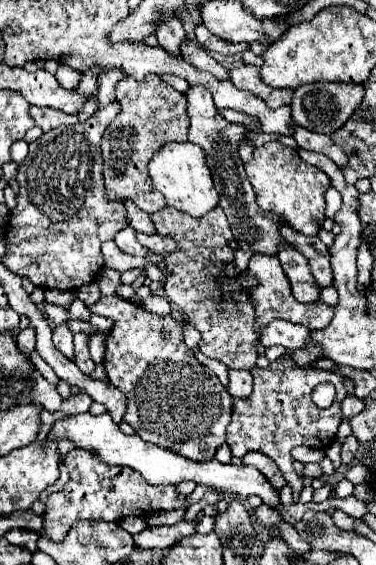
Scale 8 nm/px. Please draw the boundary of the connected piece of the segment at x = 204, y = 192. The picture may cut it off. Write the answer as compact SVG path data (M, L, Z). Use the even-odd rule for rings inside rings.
M190 142L164 144L148 162L148 170L154 182L154 188L164 194L168 206L174 206L194 218L200 218L218 204L218 192L214 188L212 174L206 164L204 150L196 144L190 144Z

